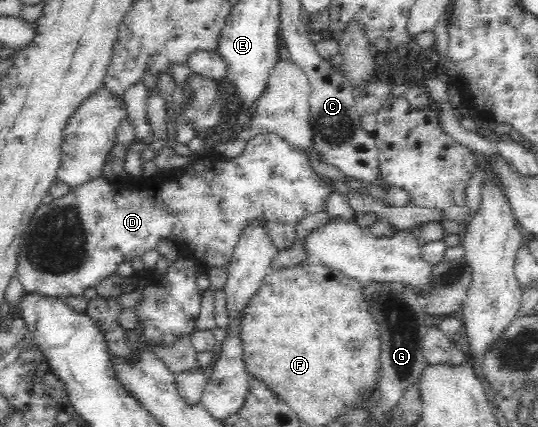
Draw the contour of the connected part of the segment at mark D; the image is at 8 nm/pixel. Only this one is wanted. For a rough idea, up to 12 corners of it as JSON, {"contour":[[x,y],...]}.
{"contour":[[274,133],[172,178],[98,177],[40,204],[26,294],[83,296],[170,240],[228,270],[277,251],[330,186]]}

